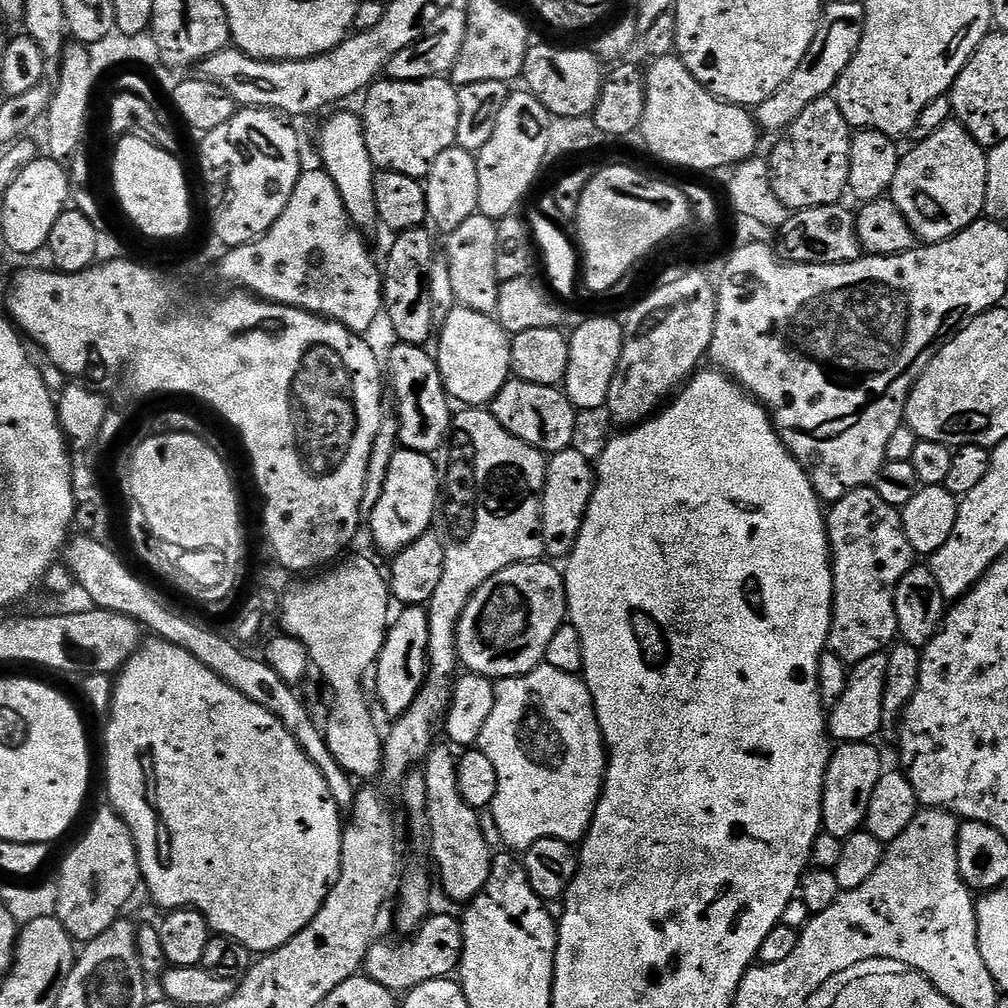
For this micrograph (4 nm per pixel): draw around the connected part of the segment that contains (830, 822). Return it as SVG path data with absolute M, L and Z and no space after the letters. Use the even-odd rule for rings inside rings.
M872 742L840 744L832 753L828 773L824 779L822 828L834 838L845 841L865 827L870 810L870 798L874 798L874 786L878 786L882 775L880 752L876 746Z

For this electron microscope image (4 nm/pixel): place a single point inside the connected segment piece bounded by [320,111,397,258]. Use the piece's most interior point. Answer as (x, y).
(343, 151)

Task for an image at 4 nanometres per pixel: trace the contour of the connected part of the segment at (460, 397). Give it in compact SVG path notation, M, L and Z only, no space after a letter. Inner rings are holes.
M454 307L439 325L434 355L449 397L460 406L488 406L512 376L510 334L495 315Z

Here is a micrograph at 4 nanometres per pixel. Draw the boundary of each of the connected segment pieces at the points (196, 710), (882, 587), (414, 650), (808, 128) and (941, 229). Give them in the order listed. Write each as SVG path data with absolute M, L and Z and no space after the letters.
M159 638L148 639L136 649L114 680L111 709L106 716L108 729L104 732L104 768L108 771L107 803L112 811L124 819L134 838L143 887L148 887L158 907L163 910L197 908L215 935L234 938L254 954L276 952L312 923L328 892L340 877L344 841L342 820L340 824L342 810L334 802L330 786L326 786L326 778L322 778L318 766L310 762L302 746L298 746L286 726L282 726L282 722L274 718L270 710L258 706L258 702L252 702L246 698L246 694L234 690L234 686L230 686L182 646Z
M865 486L855 488L852 492L847 492L842 499L835 501L827 509L826 519L828 522L828 547L832 550L832 577L834 578L834 602L832 603L832 629L828 635L828 648L834 654L838 654L838 658L842 658L845 664L855 666L863 662L866 658L870 658L874 654L884 652L897 639L900 627L898 626L898 618L896 617L896 607L894 606L894 598L896 597L896 587L898 582L902 582L905 574L914 567L918 557L916 551L910 546L910 542L906 538L906 530L904 529L904 518L901 509L890 506L890 502L886 502L882 498L882 494L878 494L875 487Z
M404 606L399 609L400 617L391 621L388 637L384 639L384 645L374 665L374 676L376 672L376 696L384 707L384 712L391 718L399 718L404 711L414 702L414 698L424 687L426 673L428 670L428 643L430 642L430 618L428 609L424 606Z
M831 95L810 102L802 114L779 137L770 157L774 193L791 210L839 204L849 191L850 146L853 129L848 127L838 102Z
M948 119L934 134L911 147L900 157L890 199L906 218L917 241L937 244L949 240L985 215L988 152L959 120Z

